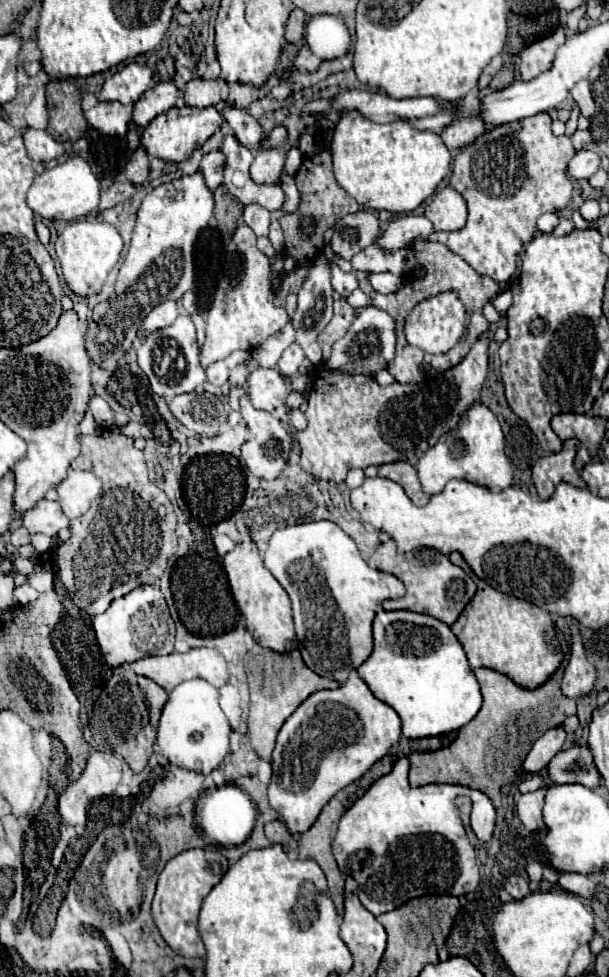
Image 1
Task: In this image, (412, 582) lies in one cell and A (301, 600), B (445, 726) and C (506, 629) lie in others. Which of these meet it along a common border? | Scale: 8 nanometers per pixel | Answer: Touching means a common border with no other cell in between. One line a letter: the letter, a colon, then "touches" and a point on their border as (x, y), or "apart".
A: touches (396, 577)
B: touches (417, 612)
C: touches (464, 607)

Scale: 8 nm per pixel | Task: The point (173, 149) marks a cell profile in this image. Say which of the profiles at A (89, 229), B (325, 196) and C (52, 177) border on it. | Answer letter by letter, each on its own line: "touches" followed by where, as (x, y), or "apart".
A: apart
B: apart
C: apart

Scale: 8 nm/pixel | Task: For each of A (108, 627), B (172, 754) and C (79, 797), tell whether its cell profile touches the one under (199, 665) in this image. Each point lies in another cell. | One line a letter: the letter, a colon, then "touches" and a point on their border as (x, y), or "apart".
A: touches (151, 655)
B: touches (194, 677)
C: apart

